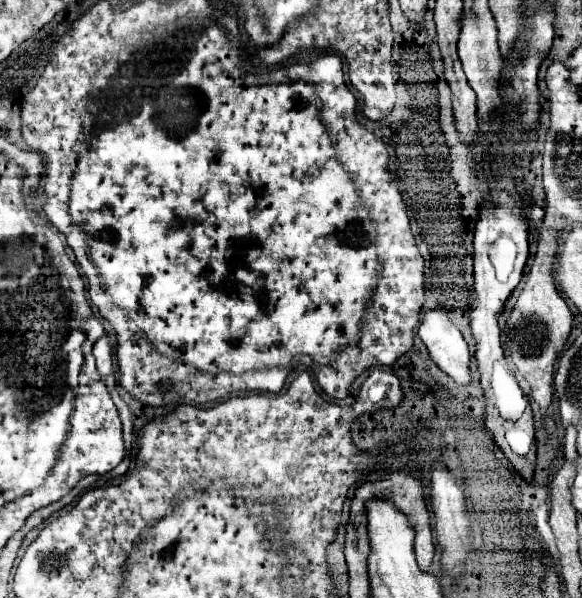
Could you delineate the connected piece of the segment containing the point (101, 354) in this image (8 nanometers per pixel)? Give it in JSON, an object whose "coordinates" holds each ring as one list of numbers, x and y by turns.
{"coordinates":[[104,335,94,343,94,357,96,357,96,367,99,374,113,373,112,368,111,370,110,367,105,368,105,366,112,365,112,353,114,353,114,347,112,347,112,337,110,335]]}

